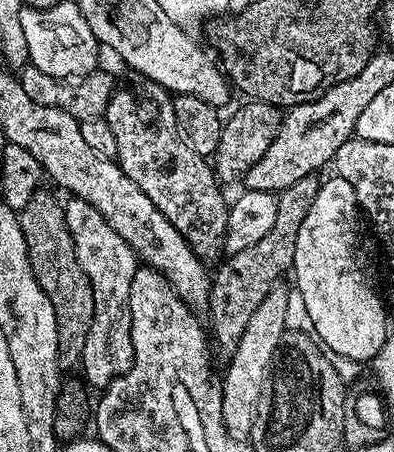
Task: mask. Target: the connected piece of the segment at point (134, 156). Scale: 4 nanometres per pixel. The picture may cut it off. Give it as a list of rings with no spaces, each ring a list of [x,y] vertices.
[[[139,75],[129,77],[129,81],[121,89],[120,86],[113,88],[112,98],[103,116],[117,143],[115,160],[122,172],[134,183],[138,183],[146,199],[150,199],[150,203],[154,203],[154,207],[162,211],[164,218],[187,239],[192,250],[202,259],[209,259],[216,252],[221,252],[228,222],[229,202],[224,202],[224,197],[220,194],[222,189],[216,180],[213,166],[184,140],[178,127],[178,119],[174,115],[173,94],[150,78]]]

